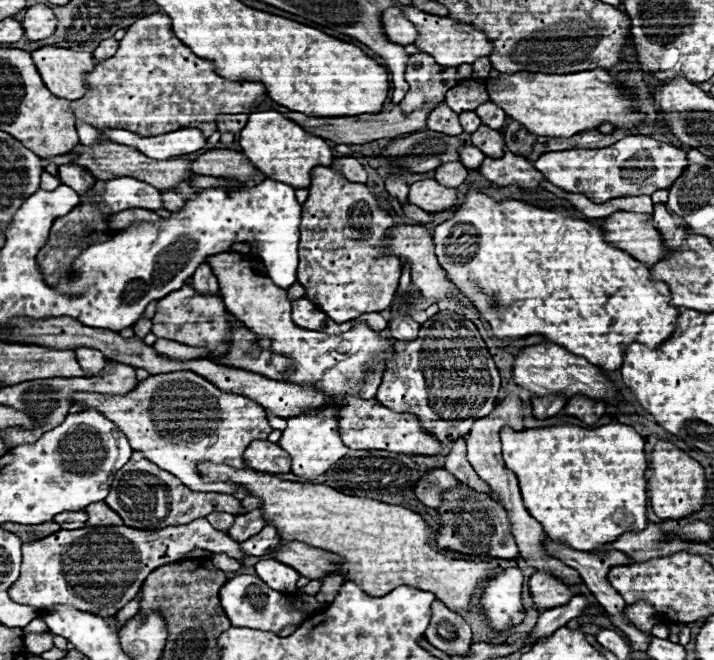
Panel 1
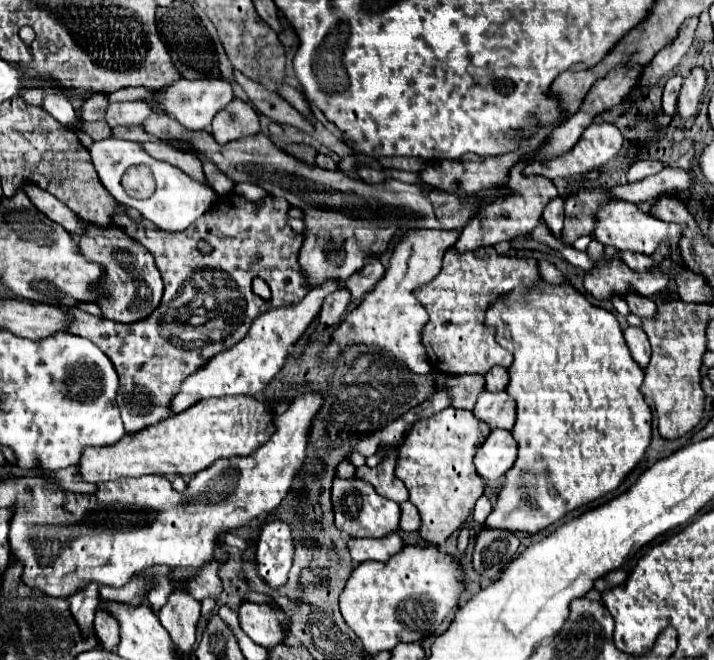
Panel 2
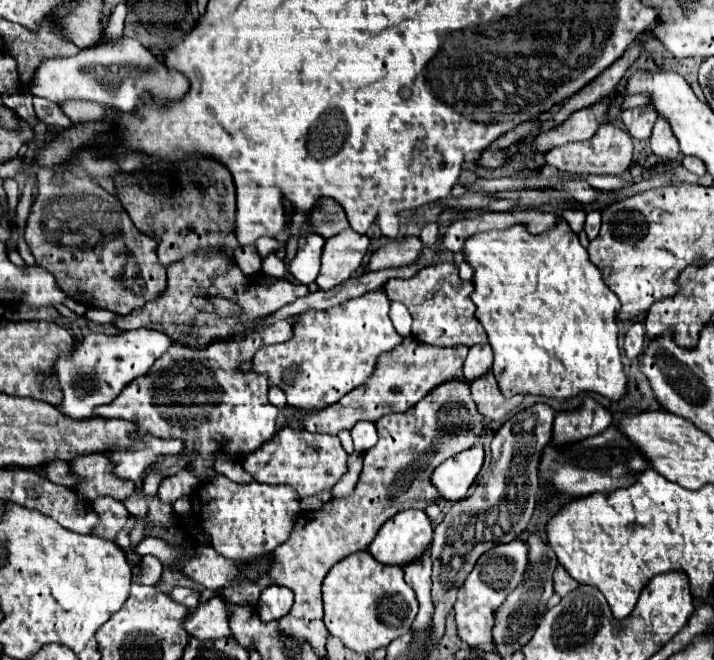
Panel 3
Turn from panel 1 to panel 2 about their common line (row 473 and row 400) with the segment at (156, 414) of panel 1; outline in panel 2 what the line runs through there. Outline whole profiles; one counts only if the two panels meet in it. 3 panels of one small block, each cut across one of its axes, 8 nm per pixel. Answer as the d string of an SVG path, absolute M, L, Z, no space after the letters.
M324 282L322 286L310 290L302 302L288 306L288 308L274 308L274 310L260 314L252 322L246 338L242 342L238 342L238 346L232 346L230 350L216 354L214 358L210 358L210 362L206 362L206 366L202 366L202 370L198 370L198 374L190 374L190 378L186 378L186 382L182 382L182 390L178 394L174 394L174 398L170 400L170 410L174 410L178 414L178 412L190 408L192 404L196 404L198 400L212 398L212 396L262 394L268 388L270 380L282 370L284 358L290 352L292 344L296 340L300 340L300 336L306 332L308 324L318 316L324 298L342 286L344 286L342 282Z

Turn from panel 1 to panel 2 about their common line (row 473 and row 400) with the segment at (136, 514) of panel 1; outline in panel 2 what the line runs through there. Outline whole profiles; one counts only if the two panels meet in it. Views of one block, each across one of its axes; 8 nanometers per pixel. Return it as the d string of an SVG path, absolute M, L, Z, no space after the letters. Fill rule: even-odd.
M228 194L228 196L224 196L224 216L220 218L220 226L188 228L178 234L158 230L148 220L134 222L122 210L118 210L112 216L112 222L116 222L118 226L124 226L128 236L138 240L154 256L156 266L164 280L162 302L148 318L144 318L142 322L132 322L132 324L110 322L106 318L86 314L76 306L64 308L64 312L74 316L68 322L68 332L92 340L98 348L106 350L106 356L114 362L114 368L118 370L118 376L120 376L118 406L122 412L126 432L138 432L154 422L168 418L172 414L168 410L168 402L178 392L180 382L186 376L190 376L200 366L204 366L206 360L210 360L214 354L240 342L246 336L252 320L258 318L262 312L268 312L270 308L292 306L306 296L306 284L302 282L302 274L300 274L300 266L298 266L298 252L302 248L304 236L296 234L290 228L288 212L290 212L290 204L282 198L266 196L260 202L248 202L244 198ZM200 238L204 238L212 244L214 252L210 256L202 256L198 252L196 242ZM256 276L266 280L266 284L270 286L270 292L272 292L270 300L262 300L260 296L256 296L252 292L252 278L256 278Z

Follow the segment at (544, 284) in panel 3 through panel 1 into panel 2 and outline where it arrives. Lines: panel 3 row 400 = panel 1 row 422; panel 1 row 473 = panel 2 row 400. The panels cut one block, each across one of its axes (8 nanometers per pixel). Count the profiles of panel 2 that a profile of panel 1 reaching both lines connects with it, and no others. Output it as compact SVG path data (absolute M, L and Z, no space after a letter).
M540 280L534 286L530 286L530 290L510 290L510 294L500 294L498 300L494 304L490 304L490 308L486 308L484 324L494 328L496 342L514 356L514 362L508 368L510 382L508 382L506 392L516 402L516 424L512 428L512 436L518 442L518 458L516 458L514 466L506 472L506 480L502 484L496 508L486 518L484 528L498 528L498 530L508 528L508 530L536 534L536 532L544 530L546 526L550 526L552 522L560 520L566 512L570 512L574 508L580 508L580 506L588 504L590 500L596 500L596 498L604 496L606 492L616 490L618 484L624 480L624 476L644 456L644 452L646 452L646 448L650 444L650 432L652 432L652 410L650 410L650 406L646 404L644 396L638 390L642 380L644 380L644 370L630 356L630 350L628 350L628 346L624 342L624 336L622 336L622 330L620 330L620 324L618 324L616 316L612 312L604 310L604 308L598 308L598 306L590 304L586 294L582 294L578 288L574 288L568 280L564 280L560 284Z

